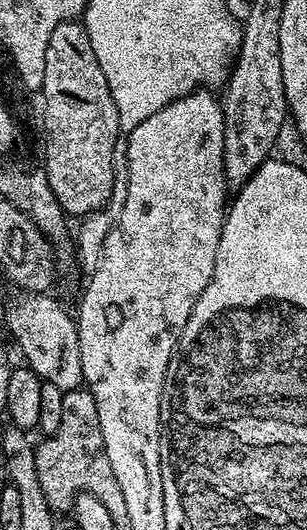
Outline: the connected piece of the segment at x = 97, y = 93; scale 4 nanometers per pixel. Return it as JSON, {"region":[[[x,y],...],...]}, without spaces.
{"region":[[[78,21],[61,22],[51,33],[45,52],[45,74],[43,76],[43,123],[45,130],[45,156],[43,167],[49,184],[66,215],[84,217],[98,213],[108,202],[115,188],[115,148],[121,135],[120,115],[109,91],[105,74],[89,42],[87,30]]]}

